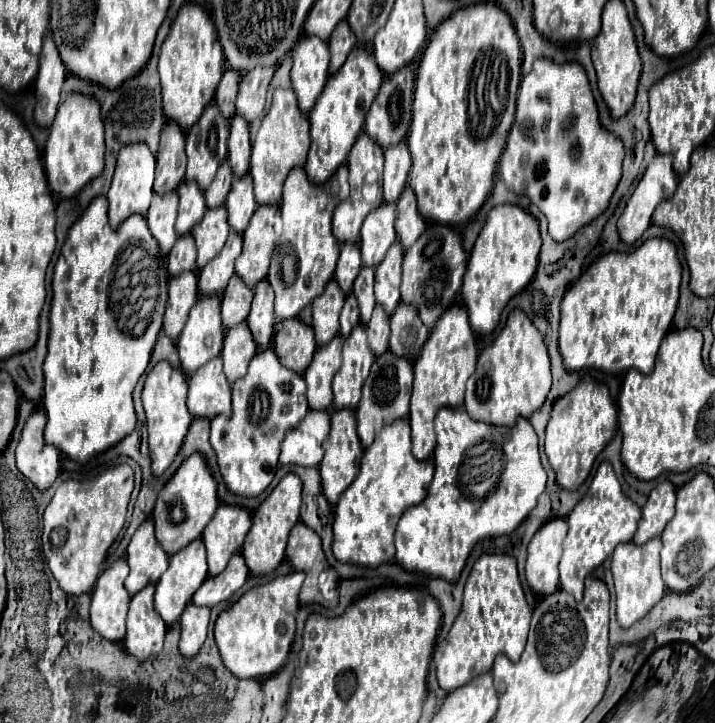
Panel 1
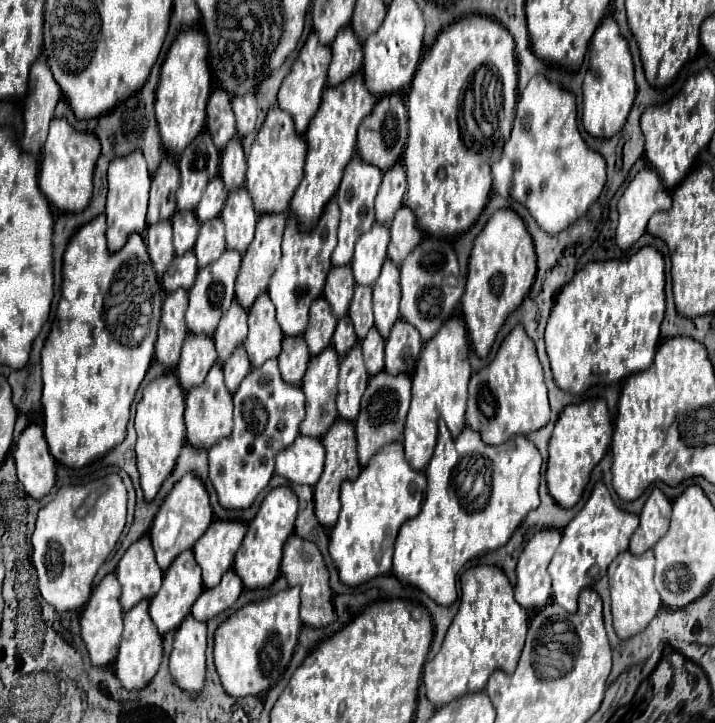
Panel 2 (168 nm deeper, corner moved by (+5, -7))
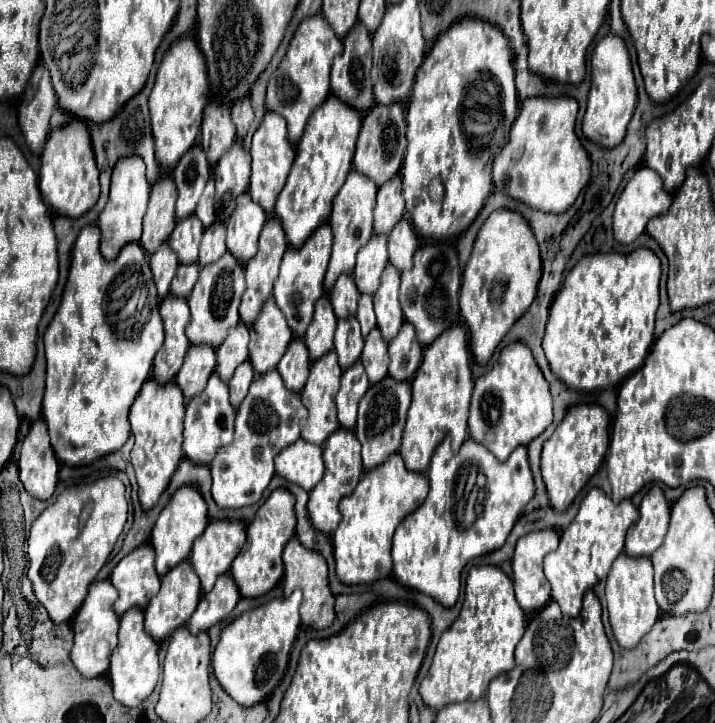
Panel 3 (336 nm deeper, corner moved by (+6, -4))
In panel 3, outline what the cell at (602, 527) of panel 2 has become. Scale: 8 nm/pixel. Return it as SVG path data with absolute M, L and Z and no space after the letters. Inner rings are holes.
M591 489L583 499L577 517L561 533L557 551L545 557L545 577L551 583L551 597L561 605L567 617L577 617L581 611L581 599L587 589L605 579L615 557L623 551L625 533L637 521L639 511L631 501L613 503L601 489Z

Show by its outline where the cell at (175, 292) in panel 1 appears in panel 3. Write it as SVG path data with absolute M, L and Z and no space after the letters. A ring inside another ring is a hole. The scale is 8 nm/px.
M167 295L159 307L163 327L165 327L165 341L163 347L155 355L153 363L153 377L169 383L175 379L177 371L183 365L183 357L189 349L189 339L185 335L185 327L189 323L189 305L183 297Z

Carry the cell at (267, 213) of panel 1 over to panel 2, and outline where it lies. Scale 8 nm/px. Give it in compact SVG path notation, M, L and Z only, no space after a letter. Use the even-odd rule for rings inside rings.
M286 212L278 214L278 216L260 216L260 220L258 220L256 238L242 258L242 268L240 268L240 274L238 274L238 280L236 280L236 300L244 310L248 310L254 304L254 300L260 294L264 294L266 288L268 288L268 282L270 282L270 278L276 270L276 264L282 256L280 242L282 242L282 234L284 234L284 228L286 228L286 220L288 220Z

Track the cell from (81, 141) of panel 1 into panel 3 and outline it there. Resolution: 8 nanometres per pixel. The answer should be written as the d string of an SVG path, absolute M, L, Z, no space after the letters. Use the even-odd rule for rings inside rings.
M73 119L67 125L51 129L41 155L39 169L39 189L43 201L59 215L81 217L99 199L99 171L93 161L93 147L89 141L89 131L83 121Z

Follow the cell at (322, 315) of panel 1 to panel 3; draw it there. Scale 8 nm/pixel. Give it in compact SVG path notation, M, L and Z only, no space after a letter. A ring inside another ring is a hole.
M321 297L315 305L313 321L309 323L309 329L305 333L305 345L309 349L311 361L325 355L329 349L333 349L335 323L337 323L337 317L333 313L329 297Z

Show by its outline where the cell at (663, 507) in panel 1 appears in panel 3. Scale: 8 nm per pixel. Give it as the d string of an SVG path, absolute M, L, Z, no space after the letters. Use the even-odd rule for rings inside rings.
M653 485L639 507L639 521L629 529L625 539L625 553L631 557L651 555L667 535L669 503L661 487Z

